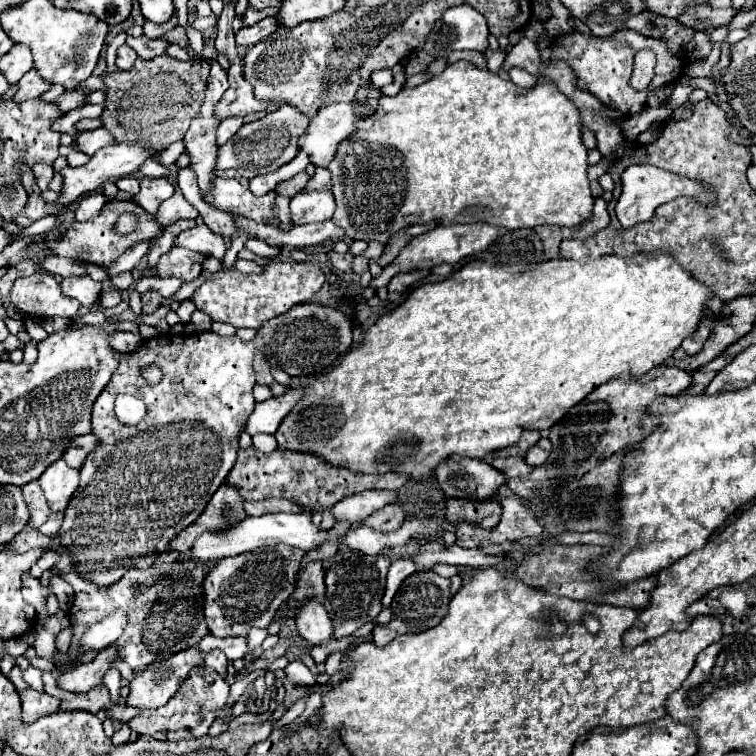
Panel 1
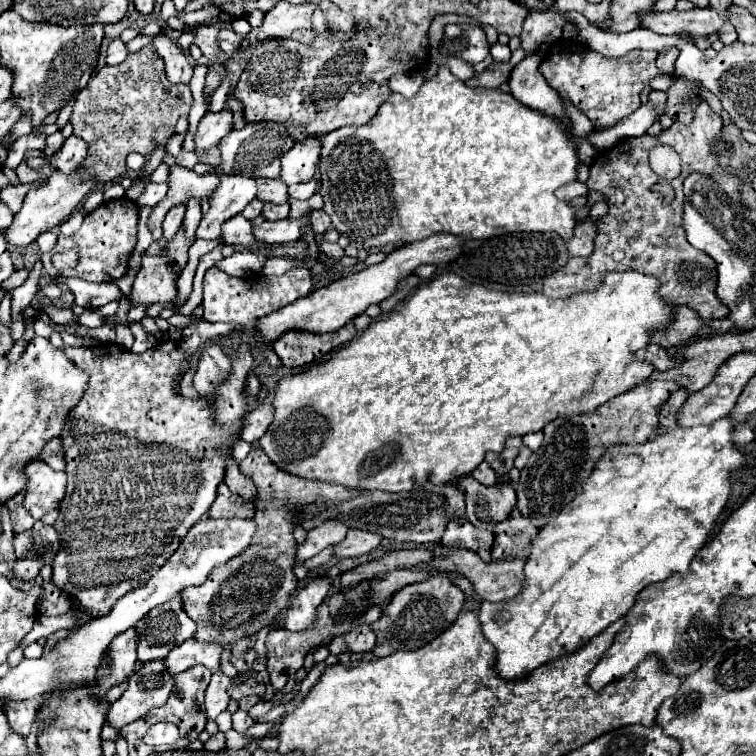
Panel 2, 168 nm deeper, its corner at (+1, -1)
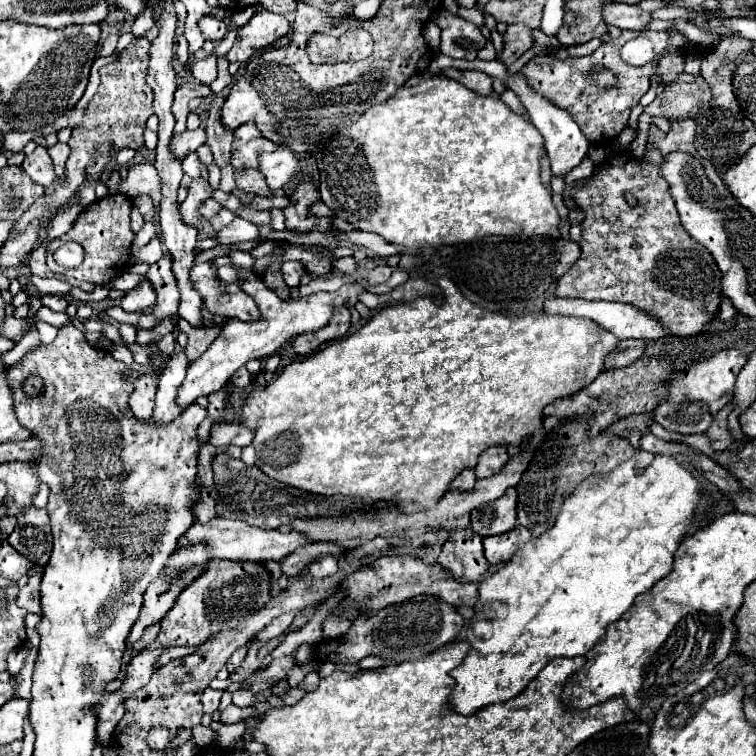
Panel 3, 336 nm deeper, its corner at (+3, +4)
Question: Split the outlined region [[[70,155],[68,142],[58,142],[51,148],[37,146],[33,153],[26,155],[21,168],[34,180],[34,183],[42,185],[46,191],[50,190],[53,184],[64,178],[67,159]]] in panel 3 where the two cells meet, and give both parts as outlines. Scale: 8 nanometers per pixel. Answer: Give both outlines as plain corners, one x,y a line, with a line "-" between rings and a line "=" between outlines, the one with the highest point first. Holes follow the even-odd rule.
58,142
51,148
48,148
49,155
52,159
52,165
58,180
64,178
67,159
70,155
68,142
=
37,146
33,153
26,155
21,168
28,173
34,183
42,185
46,191
58,181
48,147

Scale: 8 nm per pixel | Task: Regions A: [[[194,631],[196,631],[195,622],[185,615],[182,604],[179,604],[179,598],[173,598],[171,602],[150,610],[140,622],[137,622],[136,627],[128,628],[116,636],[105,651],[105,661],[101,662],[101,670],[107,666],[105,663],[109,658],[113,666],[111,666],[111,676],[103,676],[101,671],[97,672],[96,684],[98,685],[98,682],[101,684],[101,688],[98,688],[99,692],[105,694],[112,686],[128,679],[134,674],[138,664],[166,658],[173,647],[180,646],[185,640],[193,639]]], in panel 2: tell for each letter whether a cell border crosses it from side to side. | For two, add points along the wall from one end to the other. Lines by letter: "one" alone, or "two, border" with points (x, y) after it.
A: two, border (136, 627), (136, 654), (139, 663)

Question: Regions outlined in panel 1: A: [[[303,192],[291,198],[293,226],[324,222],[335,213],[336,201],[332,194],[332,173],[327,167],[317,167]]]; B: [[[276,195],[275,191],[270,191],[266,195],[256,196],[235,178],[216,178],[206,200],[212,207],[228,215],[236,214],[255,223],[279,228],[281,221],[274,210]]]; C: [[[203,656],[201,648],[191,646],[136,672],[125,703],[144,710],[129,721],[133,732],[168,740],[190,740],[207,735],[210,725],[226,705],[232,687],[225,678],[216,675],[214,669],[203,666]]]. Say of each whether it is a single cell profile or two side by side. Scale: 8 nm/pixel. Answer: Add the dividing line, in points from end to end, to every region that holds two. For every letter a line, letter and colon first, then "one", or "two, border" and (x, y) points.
A: two, border (330, 189), (319, 188), (303, 192)
B: one
C: two, border (202, 666), (196, 667), (163, 705), (144, 709)

